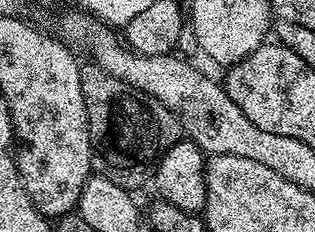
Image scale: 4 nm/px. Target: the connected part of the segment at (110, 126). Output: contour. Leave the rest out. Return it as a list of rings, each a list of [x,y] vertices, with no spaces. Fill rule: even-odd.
[[[88,63],[81,64],[81,85],[83,102],[87,106],[89,140],[93,144],[93,168],[120,188],[141,188],[148,180],[150,183],[156,177],[163,154],[167,154],[167,150],[171,150],[171,146],[175,146],[177,141],[182,139],[181,123],[178,122],[176,114],[154,96],[147,96],[144,92],[132,88],[130,84],[124,84],[119,78],[107,74],[107,70],[100,68],[97,63]]]

